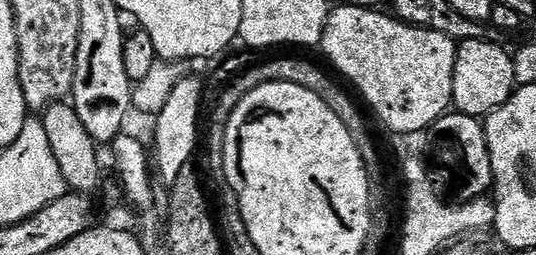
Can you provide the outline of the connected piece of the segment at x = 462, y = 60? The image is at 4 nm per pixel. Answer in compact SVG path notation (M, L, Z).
M486 36L469 38L457 43L458 55L452 80L453 109L459 114L467 114L482 120L500 104L504 104L514 95L516 83L514 80L514 59L511 51L489 42Z

